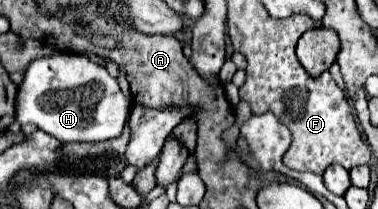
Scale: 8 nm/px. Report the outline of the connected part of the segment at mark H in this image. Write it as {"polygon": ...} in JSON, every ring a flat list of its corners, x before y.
{"polygon":[[76,53,40,57,32,61,24,73,24,81,18,87,18,95,16,95,16,119,22,125,34,123,38,129,56,137,60,143,72,143,72,141,96,143,96,141,116,139,122,135,122,129,128,123,130,109,132,109,132,99,130,95,122,93,118,81,102,65]]}

